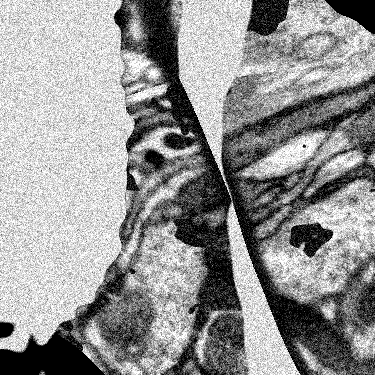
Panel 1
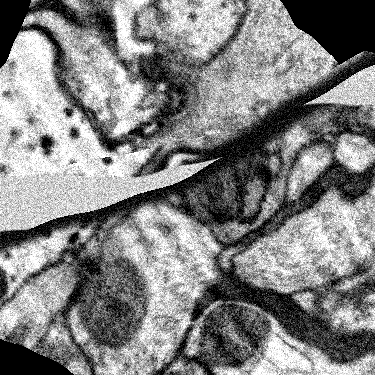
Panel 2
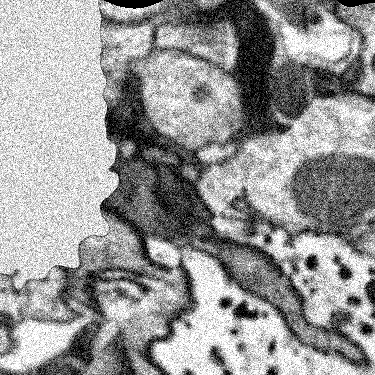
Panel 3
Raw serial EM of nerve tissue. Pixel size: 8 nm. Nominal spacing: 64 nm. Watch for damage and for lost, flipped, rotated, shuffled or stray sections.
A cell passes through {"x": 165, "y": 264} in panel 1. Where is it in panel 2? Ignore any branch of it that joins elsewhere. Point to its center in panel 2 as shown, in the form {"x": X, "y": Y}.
{"x": 140, "y": 317}

